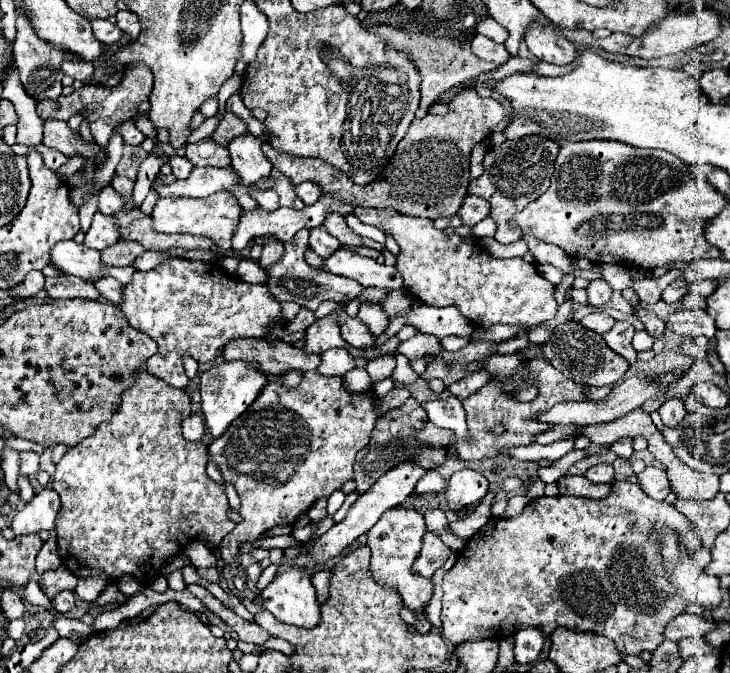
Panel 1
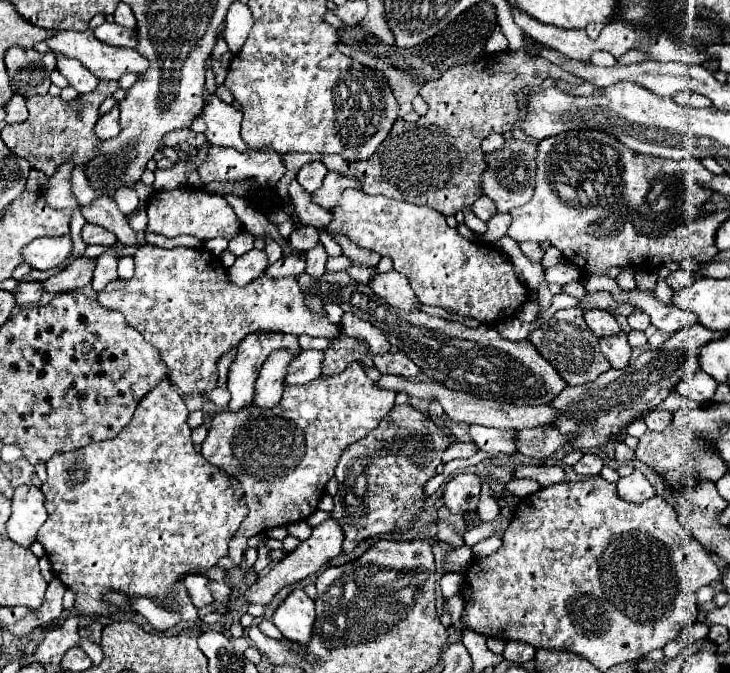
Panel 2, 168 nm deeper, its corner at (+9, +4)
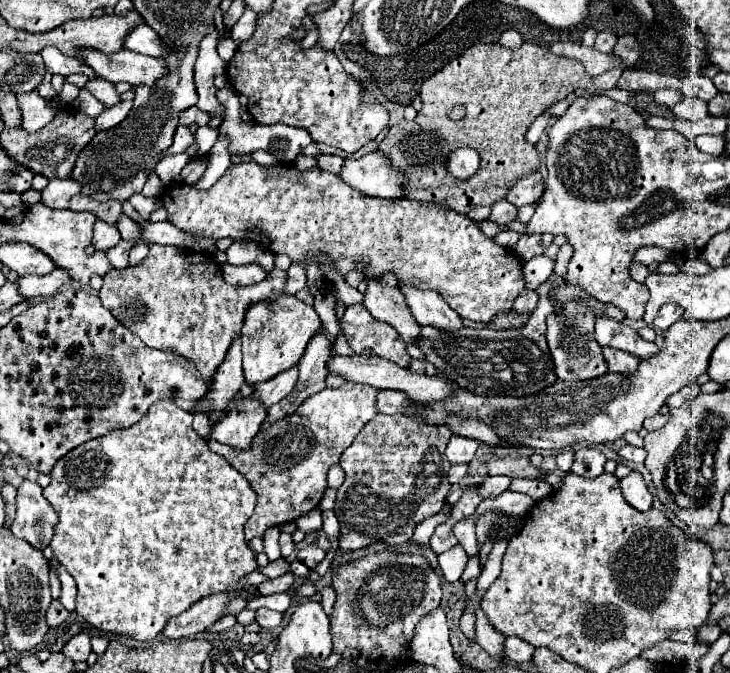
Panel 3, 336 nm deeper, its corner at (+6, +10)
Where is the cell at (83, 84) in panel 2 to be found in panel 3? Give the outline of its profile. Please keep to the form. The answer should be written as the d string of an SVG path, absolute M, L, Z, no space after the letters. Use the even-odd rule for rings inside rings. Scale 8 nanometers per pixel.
M99 77L91 79L85 89L89 93L93 93L105 105L105 109L109 109L109 107L113 107L113 105L119 103L119 93L115 91L115 85L109 83L109 81L105 81L105 79L99 79Z

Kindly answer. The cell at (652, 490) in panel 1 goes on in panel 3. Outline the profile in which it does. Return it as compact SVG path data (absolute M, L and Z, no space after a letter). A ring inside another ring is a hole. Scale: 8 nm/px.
M631 471L625 479L621 479L621 491L625 501L637 509L637 511L649 511L651 509L651 493L641 477L641 473Z

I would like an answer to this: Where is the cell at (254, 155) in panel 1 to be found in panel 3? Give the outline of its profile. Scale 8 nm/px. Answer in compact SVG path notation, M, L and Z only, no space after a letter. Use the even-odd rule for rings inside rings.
M213 29L213 33L205 35L201 39L199 45L199 55L195 61L195 87L197 87L197 95L199 95L199 103L197 107L205 113L217 113L223 115L223 107L219 105L217 97L215 97L215 85L213 79L217 75L223 75L227 69L227 63L217 55L217 43L221 39L229 37L229 29Z

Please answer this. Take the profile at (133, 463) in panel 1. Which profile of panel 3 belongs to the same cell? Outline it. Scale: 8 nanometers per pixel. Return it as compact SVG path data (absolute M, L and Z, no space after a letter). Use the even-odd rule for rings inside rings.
M167 399L167 401L159 401L155 403L149 413L137 421L135 425L127 427L127 429L115 429L109 431L103 437L91 439L79 447L75 447L73 451L69 451L63 459L57 461L57 465L51 471L51 485L47 489L43 489L45 499L57 509L59 513L59 523L55 527L55 537L51 541L51 549L55 553L55 557L59 559L61 565L67 567L67 571L73 575L75 583L77 583L77 613L95 629L103 631L103 633L115 633L115 635L123 635L129 639L137 639L137 641L153 641L167 625L167 621L171 617L181 615L185 609L189 609L193 603L197 603L203 597L209 597L213 593L239 593L245 591L251 597L243 597L237 595L229 601L229 605L225 605L225 613L221 613L221 617L225 615L237 615L245 609L245 605L253 599L259 597L259 589L253 585L239 585L241 579L249 573L253 573L257 569L257 561L255 561L255 553L247 547L245 539L243 539L243 525L247 523L247 519L253 513L255 507L255 493L249 487L247 479L243 475L239 475L223 457L219 457L217 453L209 451L207 441L203 441L191 427L191 413L181 409L175 401Z

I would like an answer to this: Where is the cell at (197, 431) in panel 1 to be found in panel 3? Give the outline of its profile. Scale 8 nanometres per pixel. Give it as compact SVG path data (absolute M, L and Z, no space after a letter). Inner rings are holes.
M195 413L193 415L193 429L197 431L197 435L199 437L203 437L205 441L209 439L209 419L207 419L207 415L201 415L201 413Z

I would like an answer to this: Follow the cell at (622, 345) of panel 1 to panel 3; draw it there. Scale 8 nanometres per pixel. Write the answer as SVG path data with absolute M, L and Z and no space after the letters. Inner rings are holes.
M611 347L603 349L603 359L607 361L611 373L635 373L639 365L639 361L631 353L623 353Z

